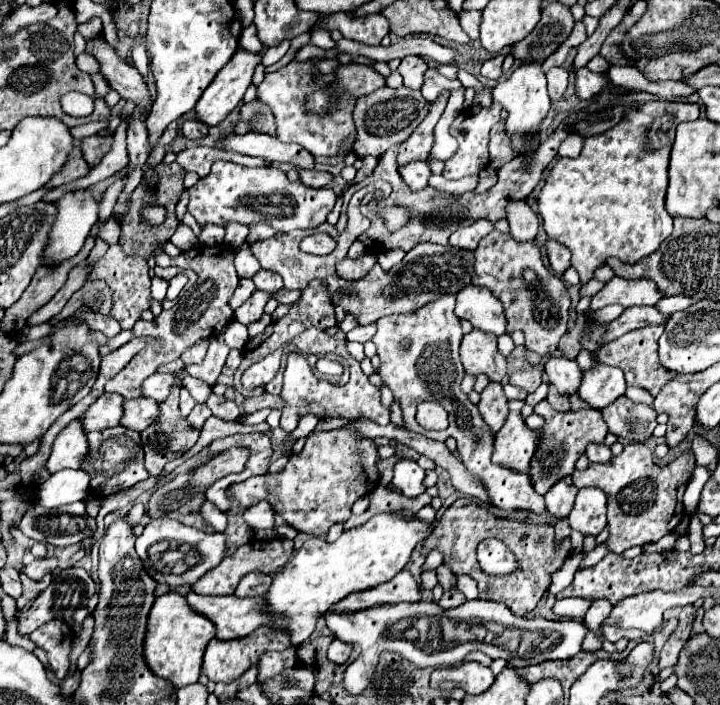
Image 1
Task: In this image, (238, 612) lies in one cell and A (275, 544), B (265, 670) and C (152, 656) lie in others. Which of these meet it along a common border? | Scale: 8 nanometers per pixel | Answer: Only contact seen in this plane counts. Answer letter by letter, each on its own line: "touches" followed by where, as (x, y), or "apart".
A: touches (211, 594)
B: apart
C: touches (201, 613)

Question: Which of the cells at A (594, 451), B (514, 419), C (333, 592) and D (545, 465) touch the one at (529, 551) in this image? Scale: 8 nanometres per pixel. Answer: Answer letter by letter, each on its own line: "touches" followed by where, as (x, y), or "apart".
A: apart
B: apart
C: touches (430, 533)
D: apart

